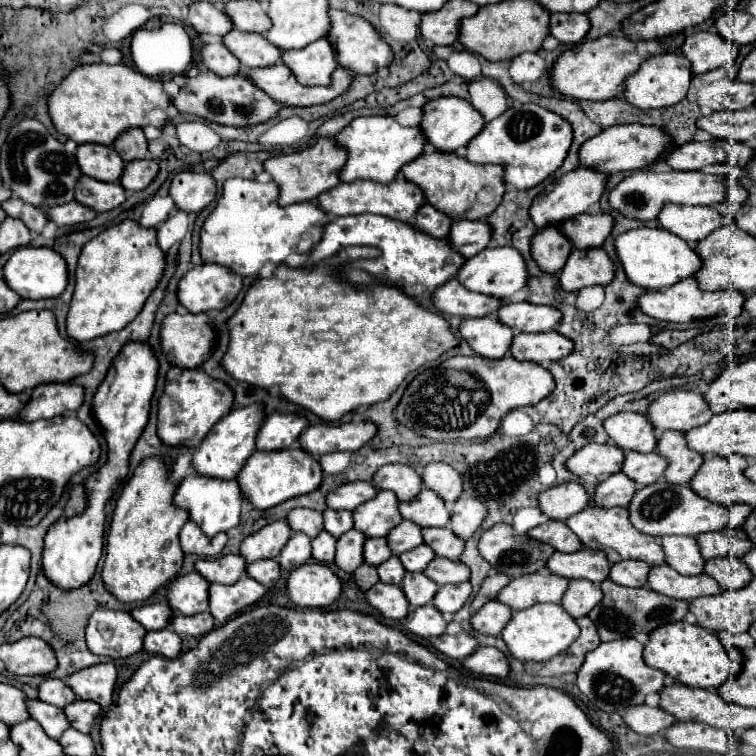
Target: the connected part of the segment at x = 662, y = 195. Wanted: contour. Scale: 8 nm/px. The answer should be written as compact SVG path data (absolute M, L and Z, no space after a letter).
M634 172L632 176L624 178L616 188L608 194L608 204L612 210L620 212L626 218L648 222L658 216L664 202L674 204L688 204L688 206L716 206L726 198L726 178L712 176L704 172Z

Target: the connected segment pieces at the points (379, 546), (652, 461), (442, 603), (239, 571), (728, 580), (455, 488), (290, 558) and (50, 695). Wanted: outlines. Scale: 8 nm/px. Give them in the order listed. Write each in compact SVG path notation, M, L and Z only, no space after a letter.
M368 538L364 544L364 560L372 566L380 566L382 562L386 562L392 556L392 552L388 550L388 542L386 538Z
M626 452L622 472L630 476L638 486L648 486L664 476L666 466L668 462L664 462L664 458L660 458L660 454L656 452L648 452L648 454Z
M464 582L464 584L448 584L448 586L440 586L440 590L436 592L434 596L434 606L440 610L440 612L458 612L466 600L470 598L472 594L472 584L470 582Z
M226 554L220 558L198 560L196 570L208 580L218 584L232 584L246 574L246 562L240 554Z
M712 558L706 560L706 568L704 572L712 578L716 578L724 588L728 590L738 590L748 586L748 582L752 582L752 572L748 570L748 566L738 560L738 558Z
M446 462L428 464L422 470L422 480L424 480L426 488L434 490L448 504L456 502L460 498L460 494L462 494L462 478Z
M292 534L278 562L282 568L292 570L296 566L302 566L304 560L308 560L310 556L312 556L312 538L304 538L304 534Z
M48 678L48 680L44 680L42 684L40 684L40 688L38 688L38 692L40 692L40 700L44 700L44 702L48 702L48 704L54 704L54 706L70 706L74 700L76 700L76 694L74 694L74 690L66 684L66 682L62 682L62 680L54 680L54 678Z

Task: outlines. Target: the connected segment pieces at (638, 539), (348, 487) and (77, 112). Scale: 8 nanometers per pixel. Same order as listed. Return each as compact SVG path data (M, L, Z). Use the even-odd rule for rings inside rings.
M600 506L584 508L582 512L570 516L566 520L570 530L582 540L586 548L602 550L610 556L610 560L626 560L626 558L638 558L648 562L650 566L664 564L664 550L660 546L660 540L648 534L640 534L632 522L628 522L628 510L626 508L612 508L612 510L600 510Z
M346 482L342 486L338 486L336 490L332 490L328 494L328 508L332 510L354 510L356 506L360 506L362 502L372 500L378 494L376 486L372 486L372 482Z
M88 64L74 68L60 86L48 96L48 112L54 128L76 144L106 144L110 146L118 134L128 128L152 124L162 128L168 120L166 108L170 96L162 88L162 80L148 78L126 64Z

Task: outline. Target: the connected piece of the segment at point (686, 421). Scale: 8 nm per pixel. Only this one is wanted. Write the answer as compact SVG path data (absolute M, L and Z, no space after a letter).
M672 390L654 400L648 408L648 418L658 430L680 430L702 426L712 418L712 410L700 392Z

